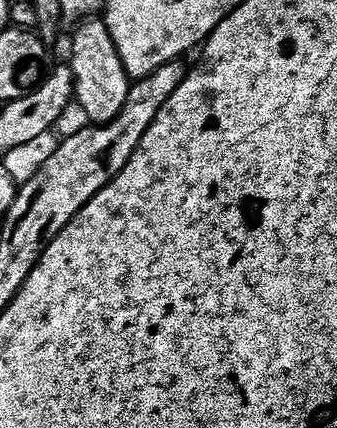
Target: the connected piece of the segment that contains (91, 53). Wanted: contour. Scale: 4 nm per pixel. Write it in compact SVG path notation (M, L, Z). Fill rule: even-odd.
M83 18L73 25L74 33L70 36L70 79L74 81L72 93L76 104L82 107L82 112L87 116L90 124L107 124L126 105L126 95L132 83L127 76L124 66L120 62L120 54L116 54L116 42L112 42L112 34L108 30L105 19Z

